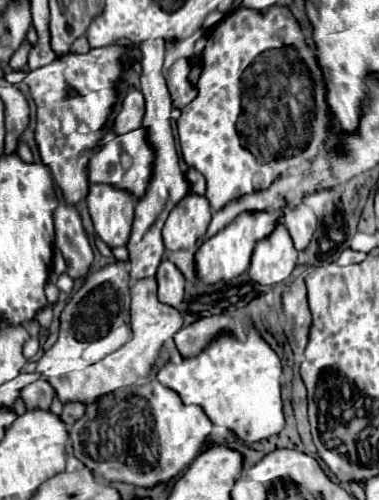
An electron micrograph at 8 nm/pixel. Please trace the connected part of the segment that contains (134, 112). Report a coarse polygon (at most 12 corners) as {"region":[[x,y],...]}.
{"region":[[129,86],[113,130],[131,132],[143,124],[145,98]]}

